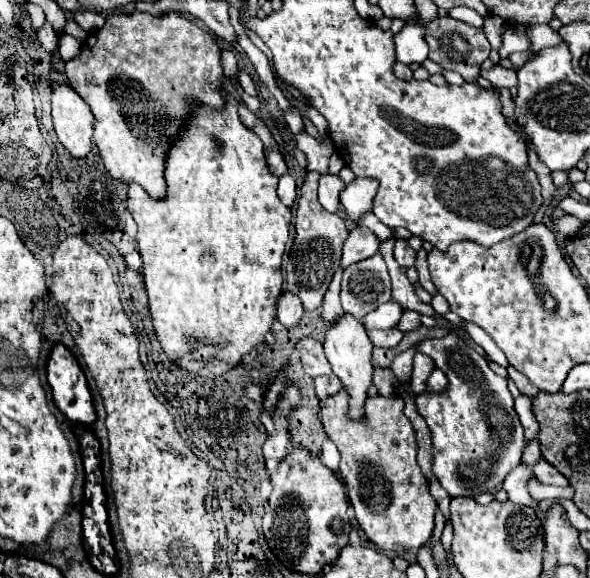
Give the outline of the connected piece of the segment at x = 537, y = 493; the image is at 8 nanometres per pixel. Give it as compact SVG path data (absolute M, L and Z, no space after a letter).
M530 479L528 483L528 491L534 499L572 499L574 497L574 489L568 487L548 487L538 483L538 479Z

